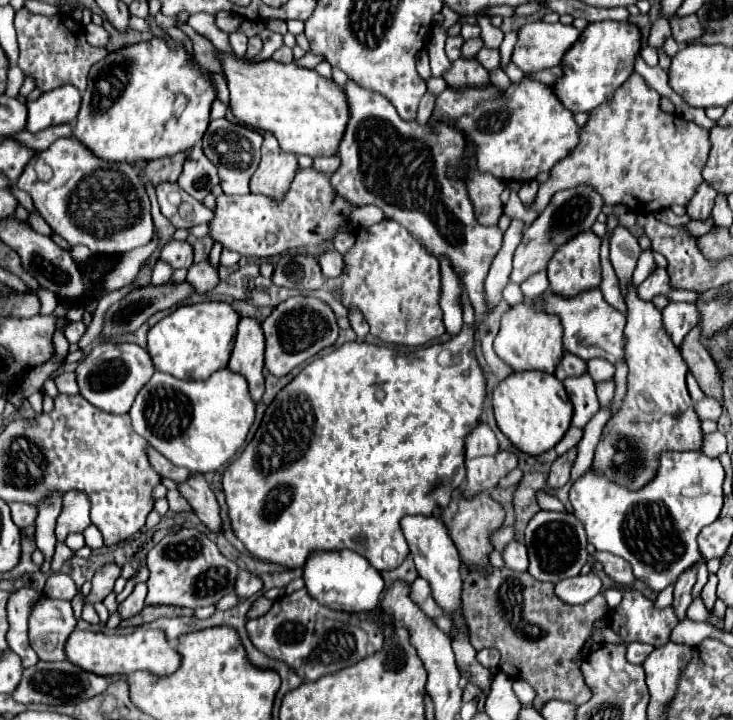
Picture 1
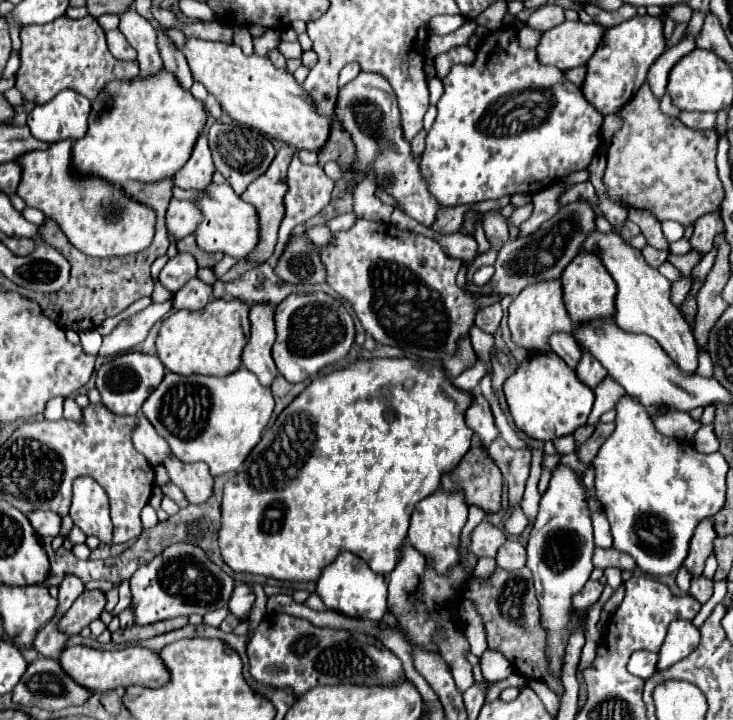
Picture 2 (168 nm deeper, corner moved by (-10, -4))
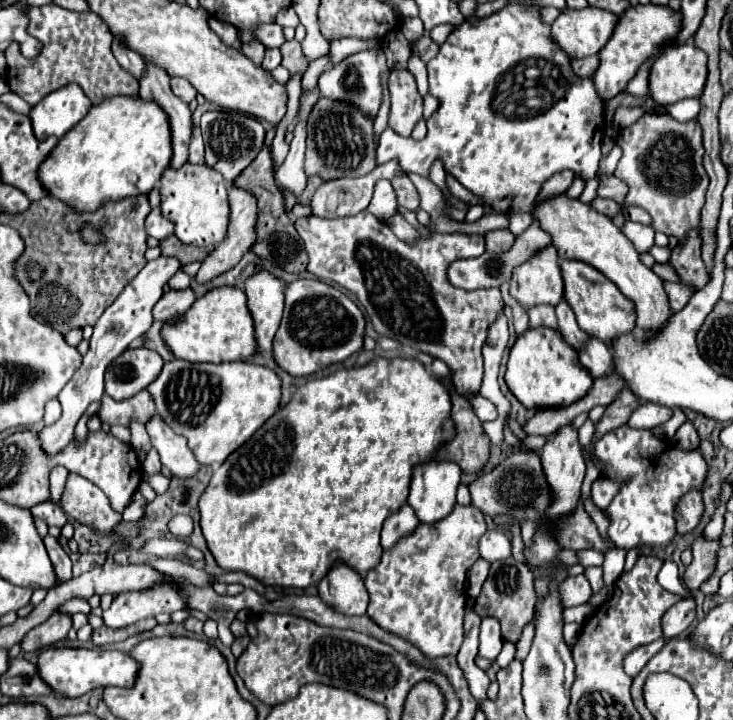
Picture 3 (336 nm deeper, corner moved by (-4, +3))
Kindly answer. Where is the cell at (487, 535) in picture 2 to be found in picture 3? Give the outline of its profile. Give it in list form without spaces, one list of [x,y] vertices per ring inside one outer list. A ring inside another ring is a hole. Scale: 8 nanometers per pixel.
[[[456,504],[454,512],[438,524],[420,524],[412,536],[400,540],[392,550],[382,554],[382,560],[372,568],[364,582],[370,594],[368,616],[388,632],[410,640],[426,656],[436,658],[444,654],[456,654],[464,640],[464,606],[466,606],[466,572],[480,558],[478,542],[486,532],[484,514],[476,506]]]

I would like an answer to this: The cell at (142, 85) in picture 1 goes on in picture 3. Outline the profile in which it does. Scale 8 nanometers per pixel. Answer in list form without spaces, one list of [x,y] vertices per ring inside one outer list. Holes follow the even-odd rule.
[[[110,96],[100,104],[94,104],[82,124],[64,136],[50,156],[44,160],[38,170],[38,178],[50,196],[56,196],[76,208],[78,212],[96,210],[106,200],[120,200],[122,196],[146,194],[154,186],[158,186],[164,170],[172,160],[172,132],[166,112],[152,100],[142,100],[140,96]]]

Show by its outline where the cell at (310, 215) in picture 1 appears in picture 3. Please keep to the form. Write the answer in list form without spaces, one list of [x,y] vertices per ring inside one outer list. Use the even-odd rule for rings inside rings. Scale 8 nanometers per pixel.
[[[184,164],[180,170],[168,168],[160,180],[162,214],[176,224],[176,236],[192,246],[216,246],[228,236],[230,204],[228,184],[220,172],[210,166]]]

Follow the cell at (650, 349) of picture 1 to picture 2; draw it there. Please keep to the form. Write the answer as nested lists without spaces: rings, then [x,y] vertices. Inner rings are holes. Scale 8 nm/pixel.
[[[594,231],[592,235],[588,235],[588,239],[584,239],[582,251],[596,253],[618,285],[616,325],[628,333],[646,333],[654,337],[662,345],[662,349],[680,365],[680,369],[696,371],[696,341],[688,321],[684,321],[680,309],[670,301],[670,281],[662,277],[656,269],[652,269],[644,261],[642,253],[634,249],[630,243],[626,243],[616,231]]]

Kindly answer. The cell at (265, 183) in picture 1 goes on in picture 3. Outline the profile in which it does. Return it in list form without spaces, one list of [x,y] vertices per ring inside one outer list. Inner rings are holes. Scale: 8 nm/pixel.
[[[232,186],[230,192],[228,192],[228,198],[230,198],[230,234],[228,238],[216,246],[216,250],[202,262],[202,268],[198,270],[196,274],[196,282],[210,282],[212,278],[228,272],[230,268],[234,268],[242,256],[252,250],[254,242],[256,242],[256,222],[258,222],[258,200],[256,196],[250,192],[250,190],[244,190],[244,188],[238,188],[238,186]]]

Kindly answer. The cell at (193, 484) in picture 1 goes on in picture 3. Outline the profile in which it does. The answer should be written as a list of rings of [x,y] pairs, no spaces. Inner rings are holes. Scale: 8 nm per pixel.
[[[158,414],[150,420],[150,424],[146,424],[146,430],[150,434],[152,446],[160,454],[162,466],[166,466],[174,478],[188,480],[188,478],[196,476],[196,472],[200,470],[200,464],[196,462],[194,454],[190,452],[186,438],[174,434],[170,428],[166,428],[166,424],[162,422],[162,418]]]

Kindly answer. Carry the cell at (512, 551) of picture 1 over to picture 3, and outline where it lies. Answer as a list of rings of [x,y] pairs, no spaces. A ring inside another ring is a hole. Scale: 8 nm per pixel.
[[[488,530],[480,540],[480,556],[488,562],[506,560],[512,556],[512,540],[502,530]]]

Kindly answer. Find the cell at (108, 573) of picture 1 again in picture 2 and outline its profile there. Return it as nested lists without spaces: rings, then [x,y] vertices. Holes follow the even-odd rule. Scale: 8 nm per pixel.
[[[100,589],[94,591],[84,591],[74,605],[66,611],[66,615],[56,623],[58,631],[66,633],[66,635],[78,635],[84,627],[88,627],[94,619],[100,617],[102,609],[104,609],[104,593]]]

